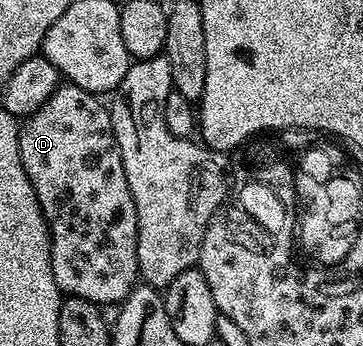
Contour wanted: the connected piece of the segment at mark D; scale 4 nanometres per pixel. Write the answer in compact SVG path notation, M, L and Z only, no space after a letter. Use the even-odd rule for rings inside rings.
M64 82L41 109L22 120L19 152L51 235L53 281L57 281L60 292L100 305L122 303L139 279L137 209L133 193L129 193L129 181L125 181L125 165L121 165L121 149L115 140L108 104L100 96Z

